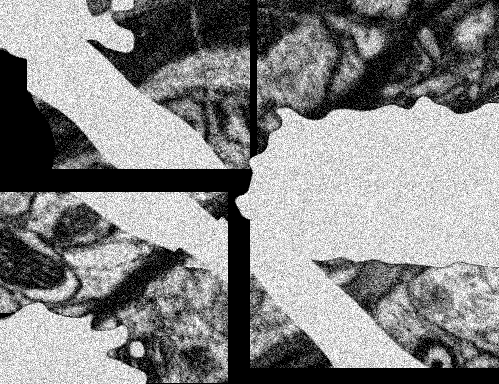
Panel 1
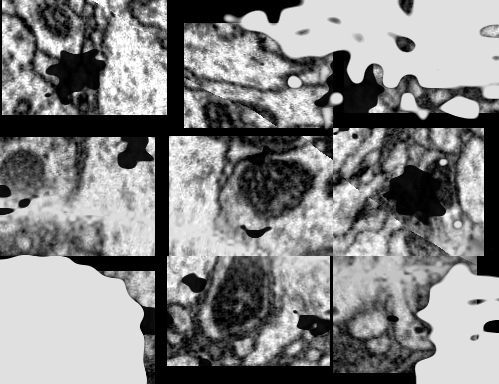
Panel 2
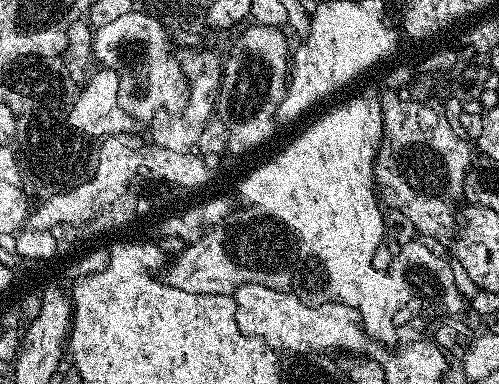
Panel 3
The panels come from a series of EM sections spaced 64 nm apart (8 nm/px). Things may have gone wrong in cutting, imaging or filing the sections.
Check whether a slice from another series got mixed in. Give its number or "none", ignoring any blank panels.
1

